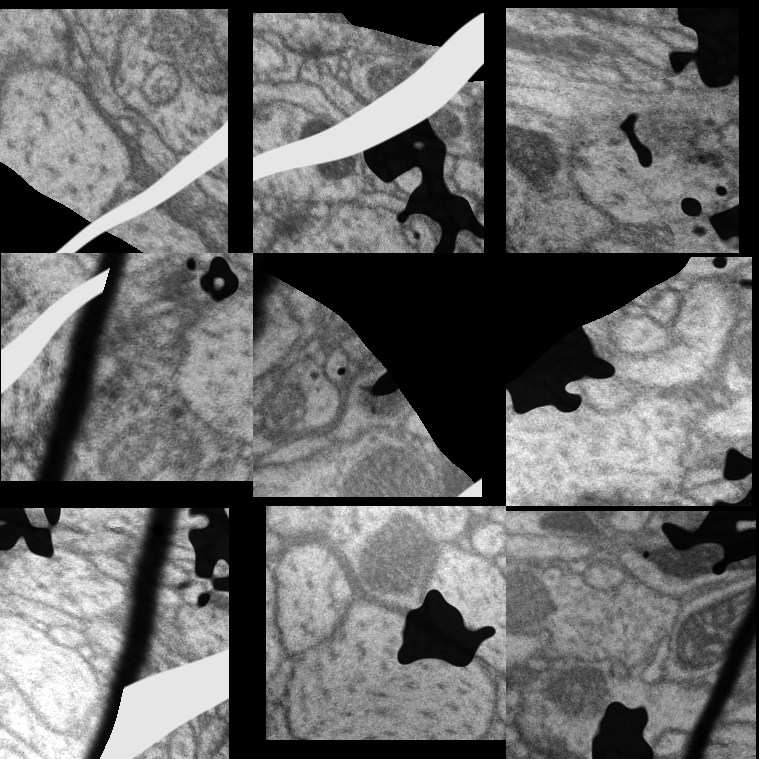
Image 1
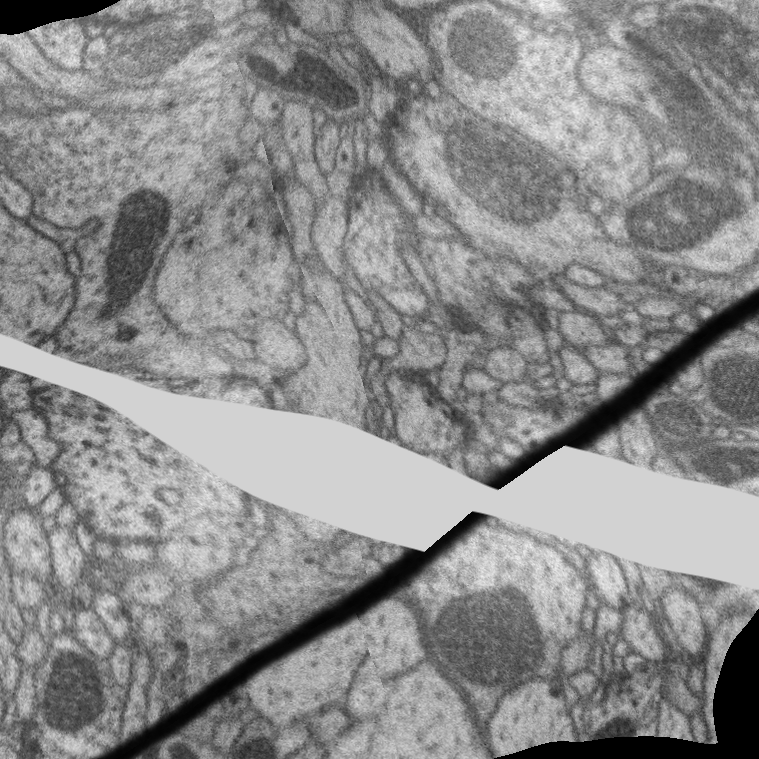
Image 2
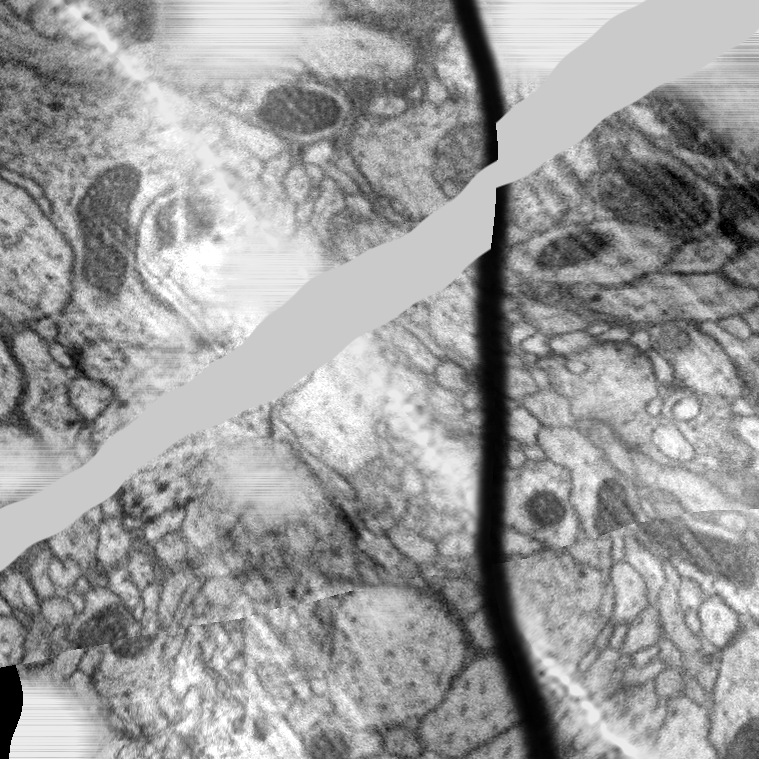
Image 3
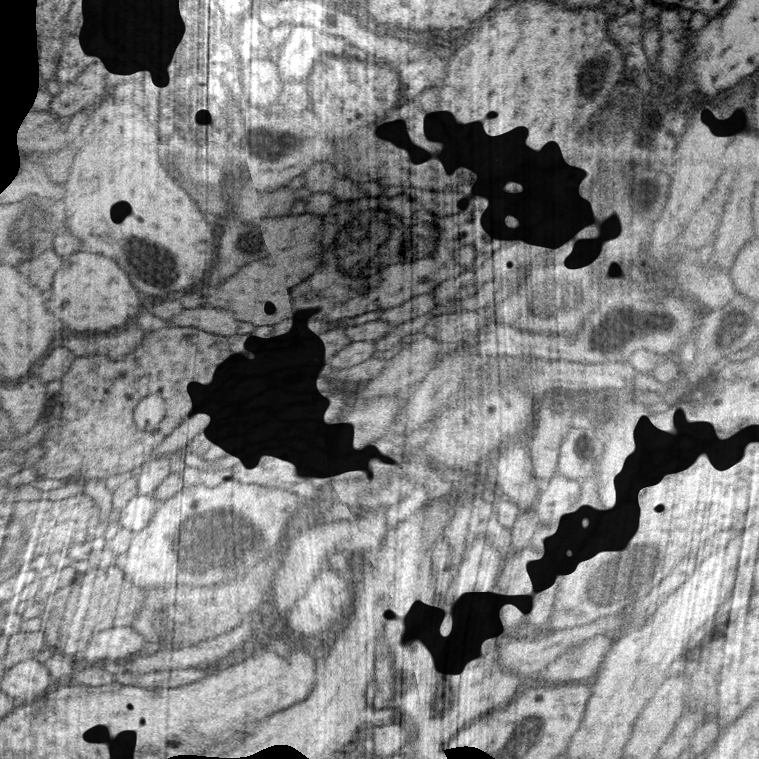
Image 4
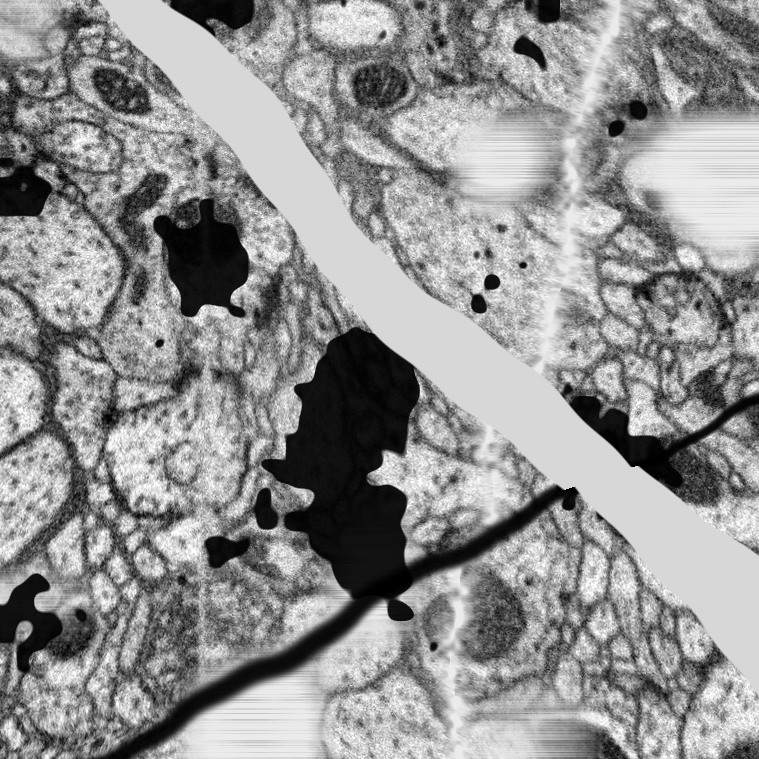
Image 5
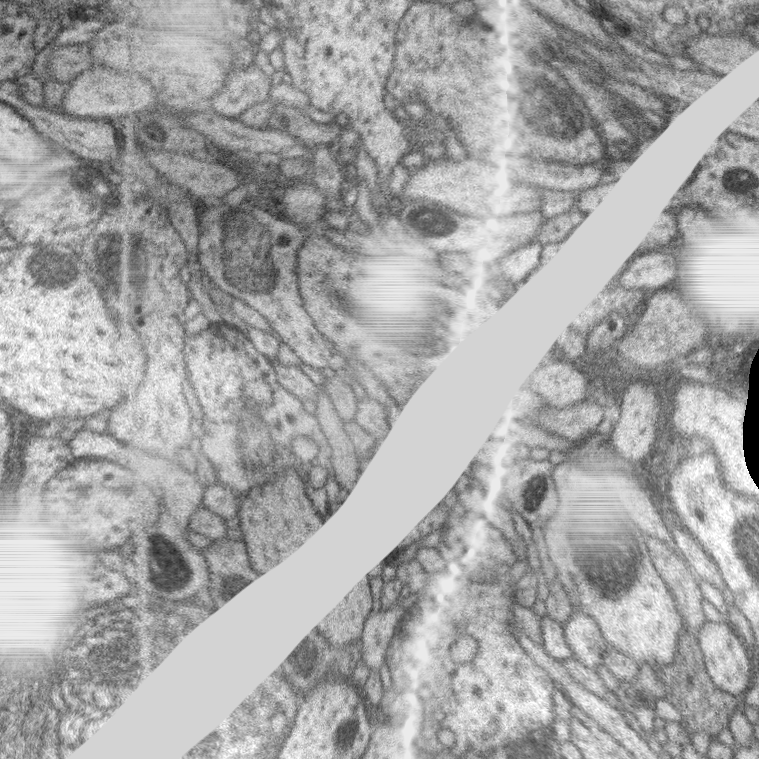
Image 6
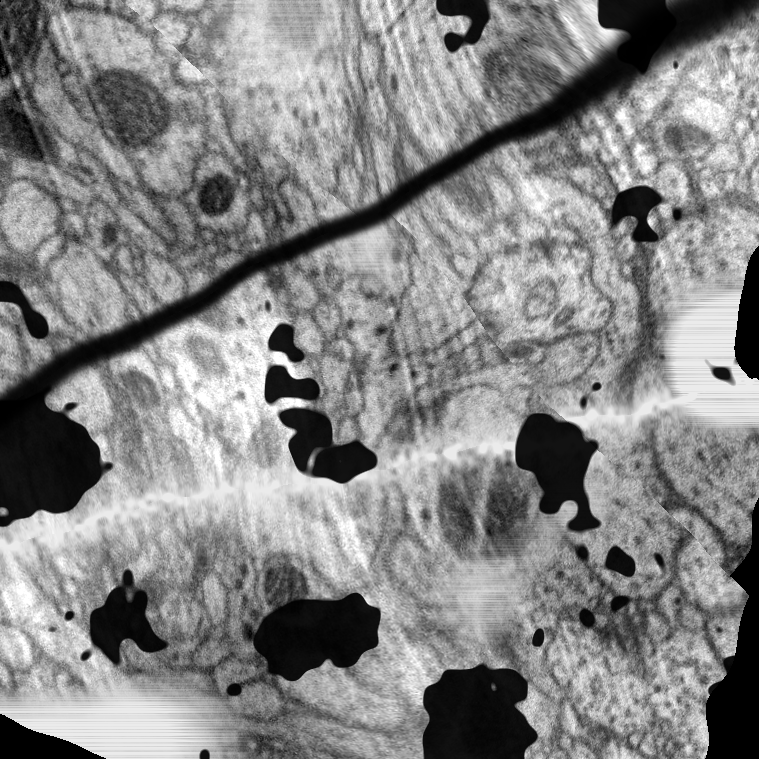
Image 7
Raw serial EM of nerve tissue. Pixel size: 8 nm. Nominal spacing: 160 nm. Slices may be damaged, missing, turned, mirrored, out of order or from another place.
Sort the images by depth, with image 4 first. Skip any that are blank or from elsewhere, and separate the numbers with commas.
4, 6, 7, 5, 3, 2, 1

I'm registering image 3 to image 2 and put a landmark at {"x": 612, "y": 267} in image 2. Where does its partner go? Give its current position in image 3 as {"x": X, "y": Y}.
{"x": 529, "y": 297}

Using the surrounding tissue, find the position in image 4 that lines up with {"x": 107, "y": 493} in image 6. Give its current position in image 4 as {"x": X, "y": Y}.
{"x": 371, "y": 105}

